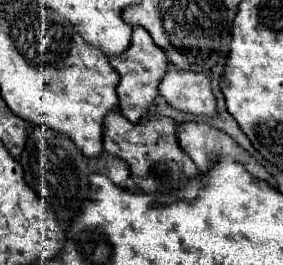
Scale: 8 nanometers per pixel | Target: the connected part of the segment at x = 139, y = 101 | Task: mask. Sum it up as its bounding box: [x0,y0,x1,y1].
[109,26,169,124]

